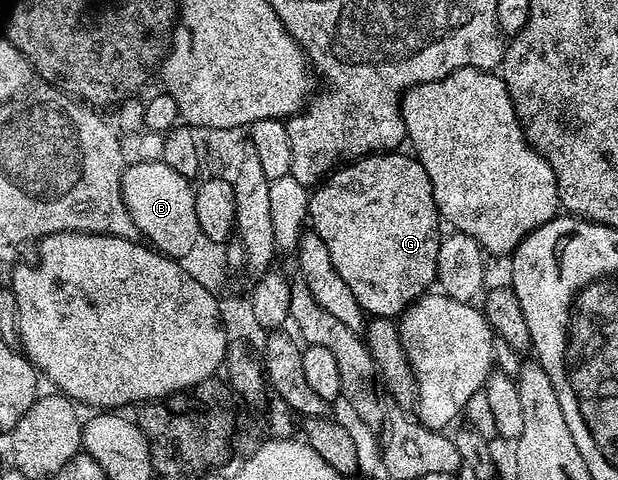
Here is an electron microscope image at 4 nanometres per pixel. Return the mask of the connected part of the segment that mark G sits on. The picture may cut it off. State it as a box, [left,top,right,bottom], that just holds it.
[307,150,441,317]

